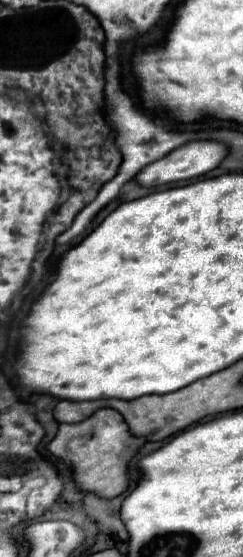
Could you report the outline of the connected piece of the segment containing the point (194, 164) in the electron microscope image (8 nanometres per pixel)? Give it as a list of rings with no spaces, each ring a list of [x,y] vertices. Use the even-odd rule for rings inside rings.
[[[190,142],[180,146],[172,154],[152,162],[152,166],[136,174],[134,180],[144,188],[192,180],[212,172],[224,160],[226,152],[226,146],[218,142]]]

